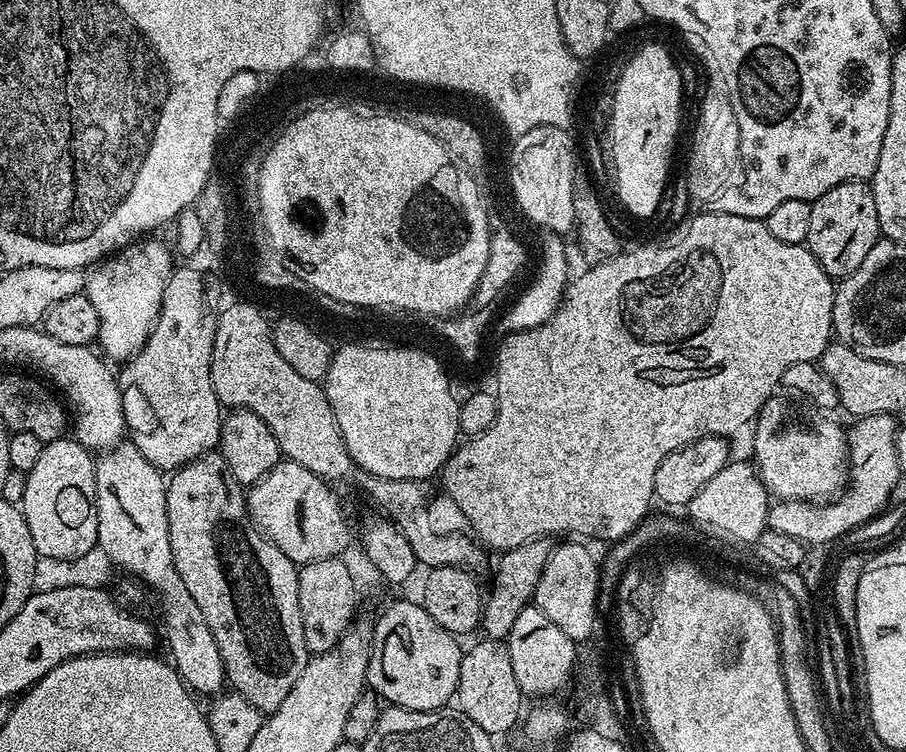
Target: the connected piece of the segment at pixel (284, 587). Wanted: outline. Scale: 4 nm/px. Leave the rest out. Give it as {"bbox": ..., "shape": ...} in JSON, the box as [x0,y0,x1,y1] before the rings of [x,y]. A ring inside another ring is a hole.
{"bbox":[166,451,310,714],"shape":[[[219,451],[205,452],[167,477],[166,518],[172,564],[182,574],[190,598],[198,602],[198,610],[202,610],[206,626],[210,626],[210,634],[218,642],[218,654],[222,654],[231,691],[246,698],[262,714],[276,712],[310,659],[306,638],[302,638],[302,614],[298,610],[298,565],[256,529],[248,516],[245,485],[230,474],[228,463]]]}

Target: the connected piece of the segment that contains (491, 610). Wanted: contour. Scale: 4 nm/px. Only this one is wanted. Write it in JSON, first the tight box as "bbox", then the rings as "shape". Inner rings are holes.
{"bbox":[480,539,553,640],"shape":[[[547,539],[531,540],[522,546],[514,546],[503,553],[496,564],[496,573],[492,576],[492,589],[487,589],[484,611],[480,618],[483,635],[490,640],[504,640],[510,634],[510,626],[518,619],[518,614],[533,603],[536,587],[542,578],[553,545]]]}

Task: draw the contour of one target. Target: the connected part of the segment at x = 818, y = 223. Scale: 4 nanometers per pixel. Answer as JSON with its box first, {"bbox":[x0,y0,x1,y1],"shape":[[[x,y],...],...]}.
{"bbox":[806,180,881,278],"shape":[[[847,180],[811,201],[810,234],[806,247],[818,258],[822,270],[833,278],[850,275],[858,266],[862,266],[866,254],[881,239],[878,222],[878,206],[874,206],[874,194],[871,183],[863,180]]]}

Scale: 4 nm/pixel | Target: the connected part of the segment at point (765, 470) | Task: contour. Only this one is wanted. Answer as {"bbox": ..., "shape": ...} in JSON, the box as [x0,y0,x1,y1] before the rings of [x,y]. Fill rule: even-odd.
{"bbox":[752,399,848,502],"shape":[[[791,399],[767,400],[760,415],[754,421],[756,433],[752,436],[752,456],[760,481],[776,500],[810,500],[824,502],[835,497],[845,487],[848,479],[848,438],[846,428],[836,420],[831,420],[827,411],[814,408],[804,402]]]}

